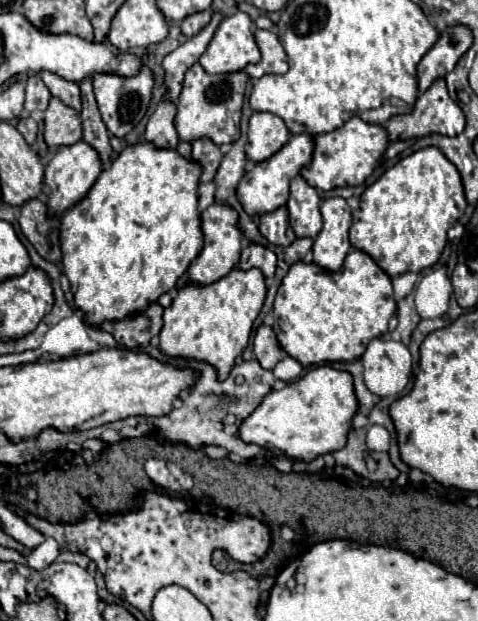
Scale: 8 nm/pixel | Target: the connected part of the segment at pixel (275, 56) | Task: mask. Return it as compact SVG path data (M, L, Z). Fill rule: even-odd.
M255 30L255 42L261 50L261 62L249 64L245 68L251 80L259 80L265 74L285 74L287 72L287 54L273 30Z

